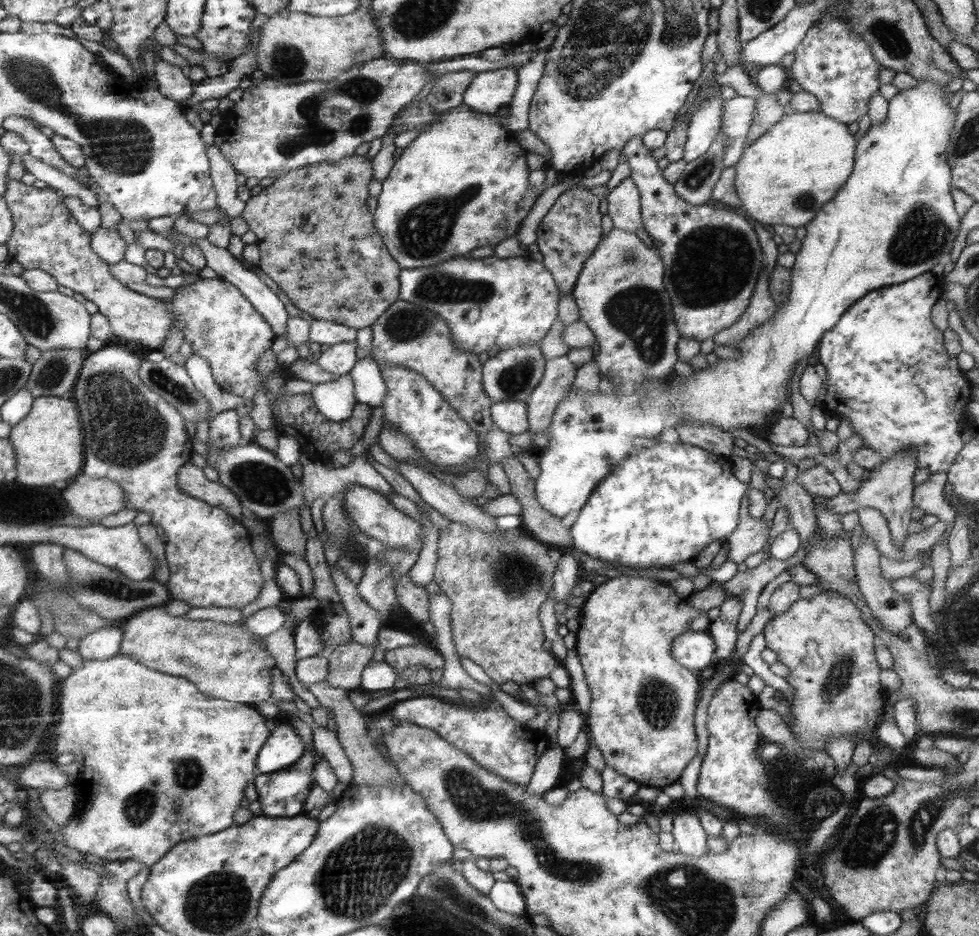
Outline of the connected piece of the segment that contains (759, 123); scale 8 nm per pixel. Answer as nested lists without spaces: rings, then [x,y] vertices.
[[[763,92],[763,95],[756,99],[754,117],[747,132],[745,146],[755,143],[757,138],[783,116],[783,107],[777,105],[774,94],[776,92]]]

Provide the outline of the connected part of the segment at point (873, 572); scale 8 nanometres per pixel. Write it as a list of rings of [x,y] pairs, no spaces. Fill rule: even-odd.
[[[869,537],[866,542],[859,543],[854,554],[854,574],[857,578],[858,591],[869,611],[871,611],[871,615],[877,618],[877,623],[881,623],[881,629],[887,631],[887,633],[899,635],[901,631],[905,631],[905,628],[912,624],[910,606],[901,594],[897,594],[892,589],[889,581],[885,581],[884,578],[880,577],[879,557],[880,554]]]

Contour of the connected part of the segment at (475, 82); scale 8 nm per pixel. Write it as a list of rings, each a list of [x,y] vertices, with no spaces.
[[[513,68],[477,72],[463,93],[462,103],[475,112],[493,115],[510,104],[516,86]]]

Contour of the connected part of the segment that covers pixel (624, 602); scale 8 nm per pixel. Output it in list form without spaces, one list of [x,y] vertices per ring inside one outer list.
[[[617,575],[594,586],[579,609],[574,652],[591,696],[584,719],[589,737],[607,767],[639,785],[669,786],[695,758],[693,712],[699,682],[674,660],[673,641],[688,632],[689,623],[701,613],[667,584],[629,575]]]

